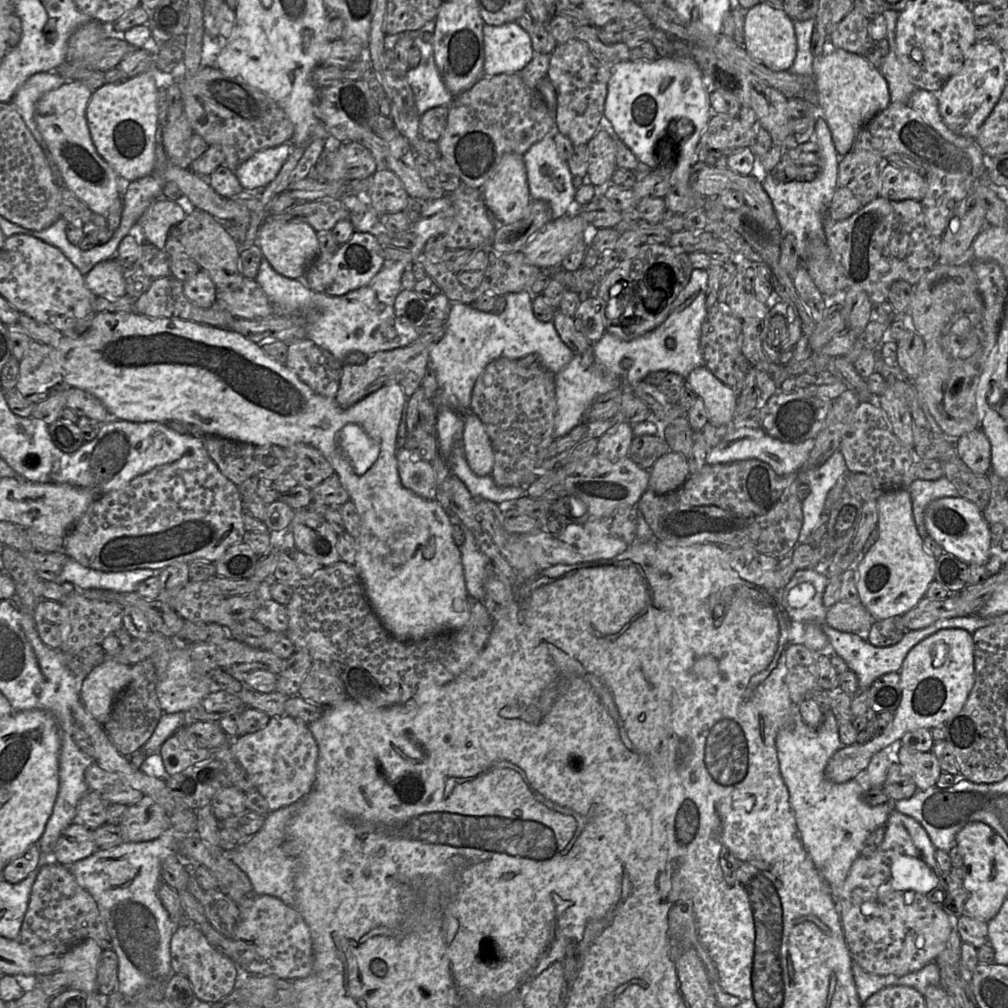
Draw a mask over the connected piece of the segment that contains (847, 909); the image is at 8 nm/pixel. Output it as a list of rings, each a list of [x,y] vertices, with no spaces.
[[[894,809],[878,850],[870,857],[859,856],[852,864],[840,891],[841,923],[852,960],[865,971],[881,976],[904,976],[934,962],[947,947],[955,919],[933,901],[937,885],[941,890],[939,877],[942,870],[936,860],[936,849],[918,821]]]

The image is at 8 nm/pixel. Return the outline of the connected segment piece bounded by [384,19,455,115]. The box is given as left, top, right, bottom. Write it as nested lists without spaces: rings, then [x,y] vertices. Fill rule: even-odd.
[[[433,19],[428,21],[419,30],[409,31],[404,34],[385,34],[384,38],[385,50],[393,50],[401,35],[409,35],[414,39],[413,45],[420,49],[421,60],[419,65],[408,69],[406,73],[420,115],[437,106],[449,107],[455,97],[445,86],[436,66],[432,43],[425,42],[419,37],[422,32],[429,31],[433,33],[435,24],[435,19]]]

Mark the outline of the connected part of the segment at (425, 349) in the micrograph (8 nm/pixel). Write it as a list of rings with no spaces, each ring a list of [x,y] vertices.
[[[444,326],[432,330],[430,333],[421,333],[411,344],[387,351],[379,351],[368,357],[363,364],[346,364],[342,367],[339,390],[335,397],[337,404],[349,408],[367,395],[388,384],[398,384],[409,398],[420,386],[429,367],[429,354],[432,347],[445,334]]]

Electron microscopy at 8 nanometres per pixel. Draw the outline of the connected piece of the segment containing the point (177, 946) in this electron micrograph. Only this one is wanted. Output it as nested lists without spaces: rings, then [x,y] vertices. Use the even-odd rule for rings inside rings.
[[[192,923],[179,924],[170,941],[170,959],[173,973],[185,976],[194,995],[201,1001],[216,1003],[235,988],[240,968],[235,962],[214,949],[199,928]]]

